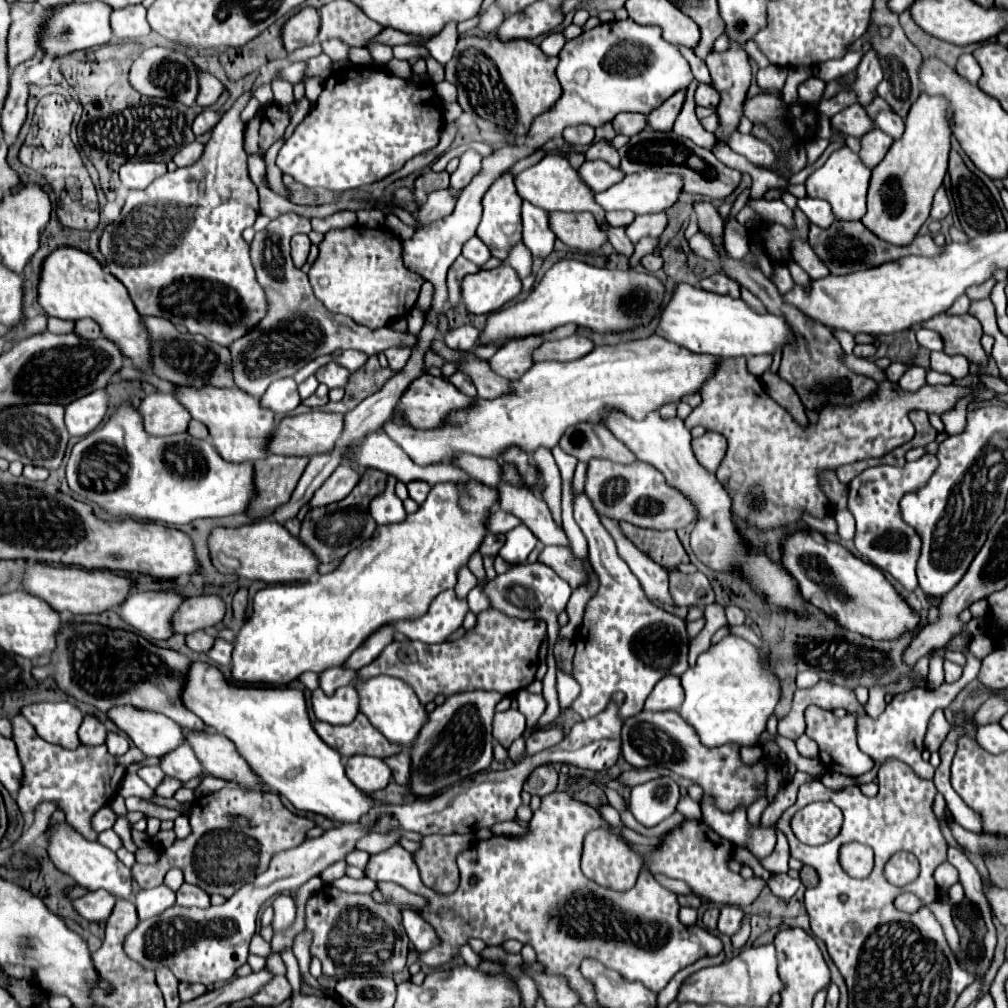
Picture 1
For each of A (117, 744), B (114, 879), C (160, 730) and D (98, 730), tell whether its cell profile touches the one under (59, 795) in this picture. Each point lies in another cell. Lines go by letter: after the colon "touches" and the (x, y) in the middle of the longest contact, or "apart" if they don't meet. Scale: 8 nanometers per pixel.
A: touches (114, 755)
B: touches (79, 832)
C: touches (138, 749)
D: touches (92, 745)

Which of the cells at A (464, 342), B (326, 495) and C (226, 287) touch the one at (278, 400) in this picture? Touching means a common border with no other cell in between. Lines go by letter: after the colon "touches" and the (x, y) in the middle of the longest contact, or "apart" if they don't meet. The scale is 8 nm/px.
A: apart
B: apart
C: apart

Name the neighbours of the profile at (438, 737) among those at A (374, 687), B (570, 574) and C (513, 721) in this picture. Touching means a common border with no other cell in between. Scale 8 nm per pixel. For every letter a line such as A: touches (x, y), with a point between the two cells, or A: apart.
A: touches (419, 731)
B: apart
C: touches (492, 727)

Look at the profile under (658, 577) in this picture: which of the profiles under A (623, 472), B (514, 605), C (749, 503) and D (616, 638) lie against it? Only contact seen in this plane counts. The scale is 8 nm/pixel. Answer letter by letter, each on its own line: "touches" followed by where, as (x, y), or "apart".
A: touches (611, 518)
B: apart
C: apart
D: touches (624, 560)

